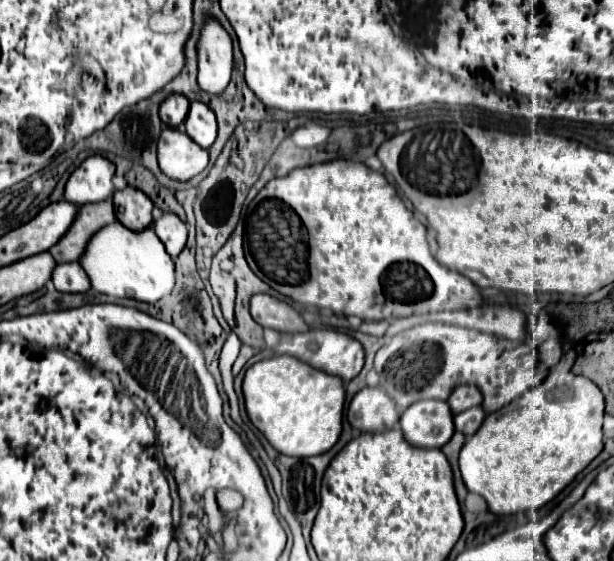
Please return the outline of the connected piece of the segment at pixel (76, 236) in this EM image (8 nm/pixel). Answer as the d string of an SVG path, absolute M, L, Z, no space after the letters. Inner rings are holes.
M111 198L107 202L79 206L77 220L69 228L69 232L49 252L53 254L57 264L79 262L83 252L85 252L85 244L91 240L91 236L95 232L99 232L103 226L113 224L115 220L117 218L115 218Z

